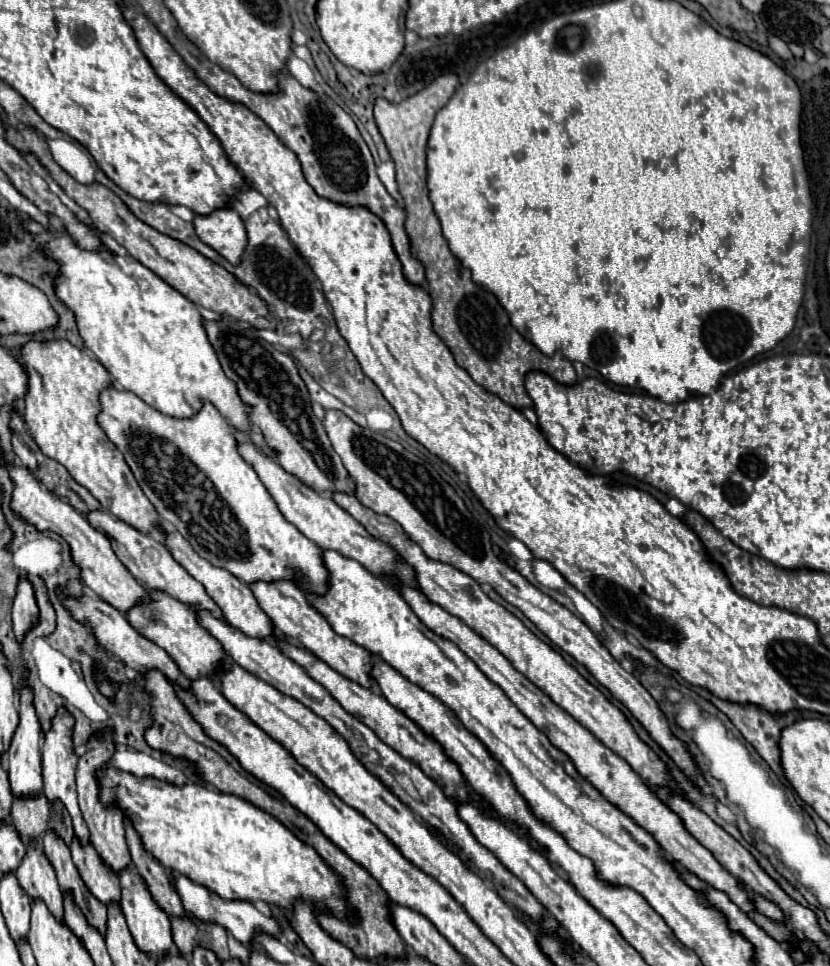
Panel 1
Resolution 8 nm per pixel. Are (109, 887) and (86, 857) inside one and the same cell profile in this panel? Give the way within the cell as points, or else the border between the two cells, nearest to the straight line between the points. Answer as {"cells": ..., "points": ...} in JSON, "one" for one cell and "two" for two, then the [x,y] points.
{"cells":"one","points":[[100,870]]}

